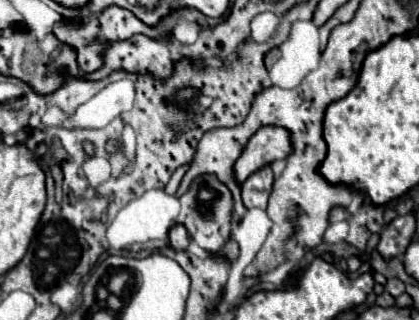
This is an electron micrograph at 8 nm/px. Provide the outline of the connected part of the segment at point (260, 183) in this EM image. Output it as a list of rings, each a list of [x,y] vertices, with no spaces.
[[[265,165],[259,171],[251,173],[251,177],[247,177],[247,181],[243,183],[243,191],[241,191],[245,207],[247,209],[253,209],[253,207],[265,209],[267,199],[273,189],[273,181],[275,181],[275,177],[271,171],[271,165]]]

